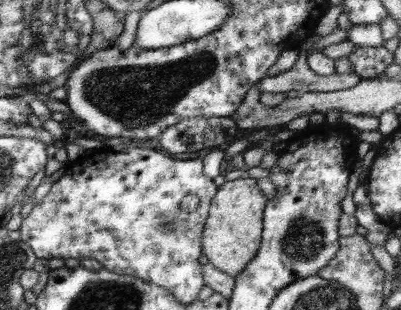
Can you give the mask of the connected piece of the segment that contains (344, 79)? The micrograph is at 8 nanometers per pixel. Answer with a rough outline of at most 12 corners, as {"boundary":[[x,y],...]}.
{"boundary":[[301,52],[290,70],[258,82],[261,93],[331,92],[354,87],[352,74],[318,75]]}

